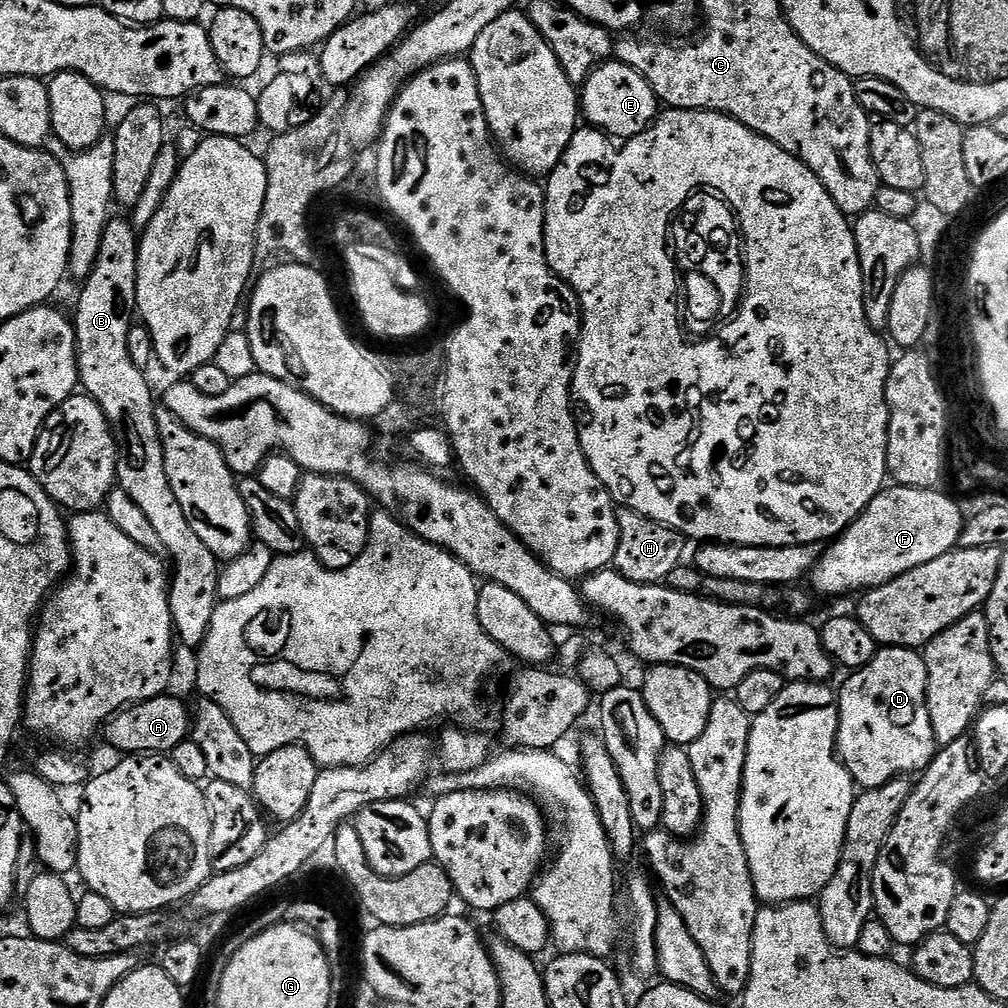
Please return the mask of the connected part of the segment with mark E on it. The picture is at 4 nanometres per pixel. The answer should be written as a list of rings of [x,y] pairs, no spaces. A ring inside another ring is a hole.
[[[615,58],[600,64],[588,75],[579,93],[582,116],[591,127],[612,138],[627,138],[645,132],[656,123],[658,101],[650,82]]]

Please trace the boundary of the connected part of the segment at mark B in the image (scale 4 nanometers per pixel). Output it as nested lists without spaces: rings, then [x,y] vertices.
[[[109,219],[104,227],[102,242],[98,246],[98,258],[94,262],[94,270],[83,281],[80,292],[80,301],[76,304],[76,316],[74,315],[74,327],[76,330],[76,365],[80,367],[79,387],[102,410],[102,414],[108,419],[108,425],[112,428],[112,434],[118,445],[119,459],[116,461],[116,479],[118,487],[126,490],[134,502],[150,518],[158,538],[162,538],[162,546],[165,553],[172,555],[171,567],[174,571],[170,576],[168,589],[168,601],[170,602],[170,614],[172,615],[172,627],[177,641],[180,640],[186,647],[192,650],[199,649],[204,643],[206,634],[210,630],[210,622],[214,618],[214,610],[218,603],[217,592],[219,590],[219,576],[221,565],[216,555],[190,530],[190,522],[182,514],[182,506],[178,506],[178,498],[174,498],[174,490],[170,490],[170,482],[166,478],[166,462],[162,442],[156,425],[157,405],[152,404],[152,388],[148,385],[145,369],[134,366],[130,362],[130,349],[126,346],[126,338],[134,326],[134,313],[136,306],[136,283],[138,282],[138,254],[140,242],[137,229],[131,219]]]

